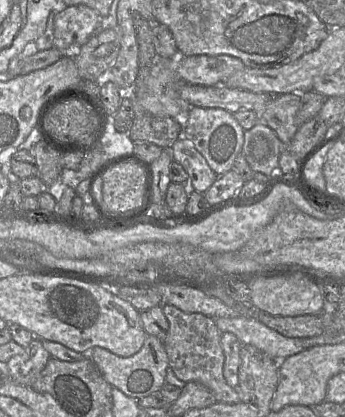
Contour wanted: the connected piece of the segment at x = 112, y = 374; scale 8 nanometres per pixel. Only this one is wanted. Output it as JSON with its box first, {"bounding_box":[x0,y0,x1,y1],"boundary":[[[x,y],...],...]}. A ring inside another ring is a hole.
{"bounding_box":[89,334,169,400],"boundary":[[[147,334],[141,349],[130,357],[115,355],[99,346],[91,348],[89,357],[112,387],[116,387],[125,395],[136,400],[161,390],[166,383],[166,371],[169,367],[168,356],[164,343],[153,335]]]}

